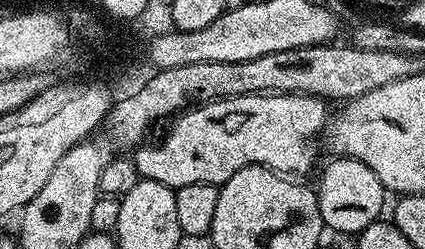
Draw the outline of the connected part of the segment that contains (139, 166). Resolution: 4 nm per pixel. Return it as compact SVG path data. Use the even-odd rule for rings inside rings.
M247 94L246 96L234 96L233 98L219 98L217 102L206 102L202 106L181 113L179 117L171 123L171 125L173 124L172 131L161 140L160 146L148 146L149 144L141 145L134 154L136 170L140 178L158 180L162 184L173 188L185 186L186 184L210 184L211 186L219 188L223 186L226 180L230 180L230 176L234 176L234 172L238 172L247 166L265 166L285 176L304 176L300 174L306 173L307 170L311 168L312 161L316 158L316 142L318 146L318 139L321 137L322 131L330 118L330 110L327 110L324 106L327 106L325 99L311 98L305 94Z

